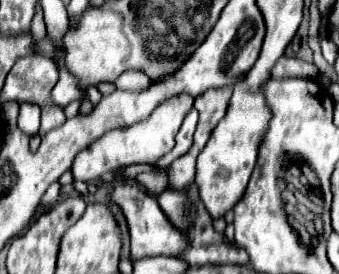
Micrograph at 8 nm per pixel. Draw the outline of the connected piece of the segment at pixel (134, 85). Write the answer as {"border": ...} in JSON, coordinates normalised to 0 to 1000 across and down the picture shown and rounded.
{"border":[[[383,252],[383,259],[366,259],[366,266],[342,288],[336,310],[342,310],[348,325],[366,325],[366,332],[413,336],[445,310],[445,292],[434,274],[425,274],[425,259]]]}

